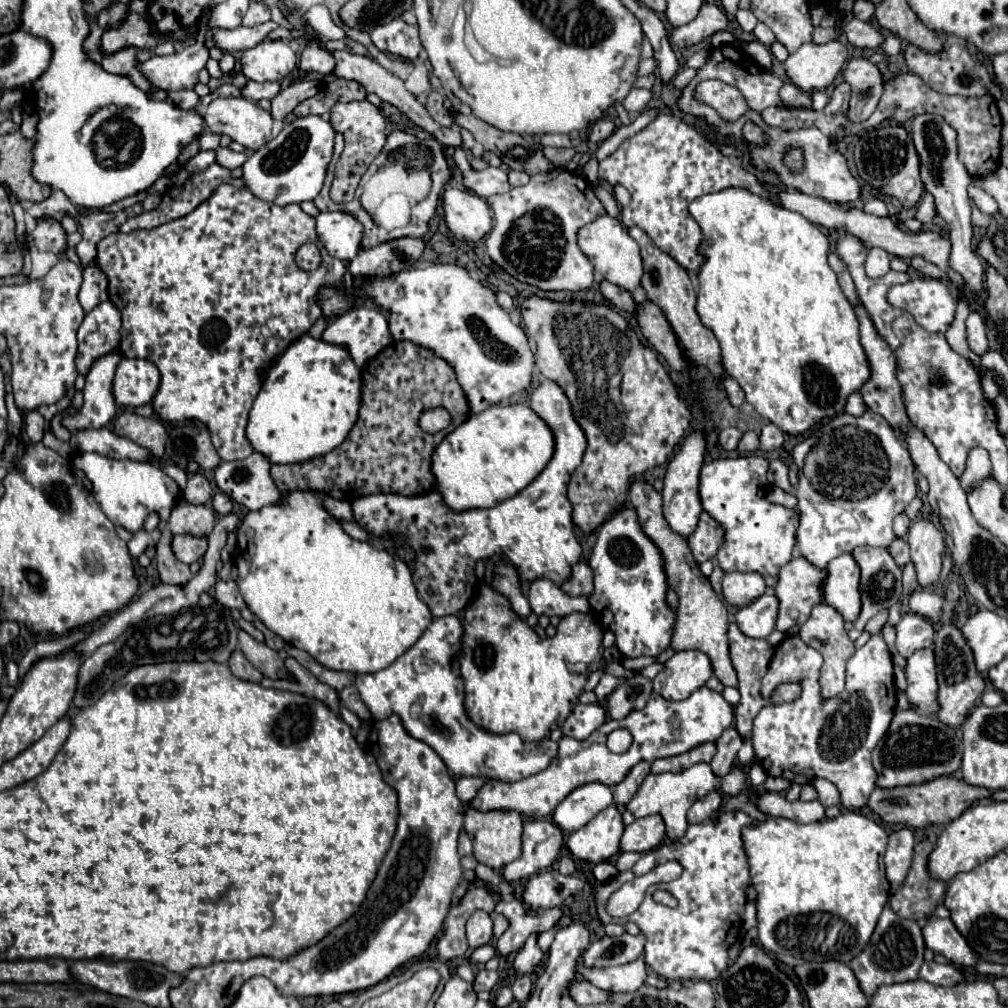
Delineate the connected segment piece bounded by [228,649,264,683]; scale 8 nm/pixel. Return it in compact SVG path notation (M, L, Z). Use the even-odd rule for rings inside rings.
M236 649L236 651L232 653L232 657L230 657L228 665L230 665L232 673L234 673L236 677L244 679L244 681L260 683L260 681L262 681L262 677L264 677L264 675L262 675L254 665L252 665L252 663L248 663L248 659L244 657L244 653L242 653L240 649Z

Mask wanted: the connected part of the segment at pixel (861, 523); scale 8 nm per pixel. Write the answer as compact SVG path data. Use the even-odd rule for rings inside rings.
M870 409L864 411L864 415L860 417L852 417L848 413L840 413L836 417L832 417L830 421L826 421L820 429L816 429L810 437L806 437L804 441L800 441L794 451L792 451L794 463L800 467L798 471L798 487L796 487L796 497L798 497L798 509L800 509L800 527L798 527L798 547L800 553L816 567L826 567L828 561L836 559L842 553L852 553L854 547L858 545L878 545L878 547L888 547L894 539L894 531L892 531L892 521L898 513L902 513L906 509L906 505L916 497L918 493L918 485L916 485L916 477L914 477L914 465L910 461L910 455L906 451L906 447L896 439L892 427L888 425L888 421L884 421L884 417L880 417L878 413L872 413Z

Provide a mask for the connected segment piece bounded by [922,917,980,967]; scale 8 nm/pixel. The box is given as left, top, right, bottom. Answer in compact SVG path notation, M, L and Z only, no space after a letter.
M932 917L922 929L922 935L926 947L950 959L956 967L974 967L980 959L976 953L972 953L968 941L964 941L964 935L952 925L952 919Z

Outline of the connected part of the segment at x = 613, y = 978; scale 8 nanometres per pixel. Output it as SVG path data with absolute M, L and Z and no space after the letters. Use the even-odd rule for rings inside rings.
M638 957L632 963L620 965L620 967L604 967L604 969L586 969L580 959L578 971L592 985L614 991L614 993L618 991L634 993L636 989L640 989L640 985L646 983L646 965L642 957Z

